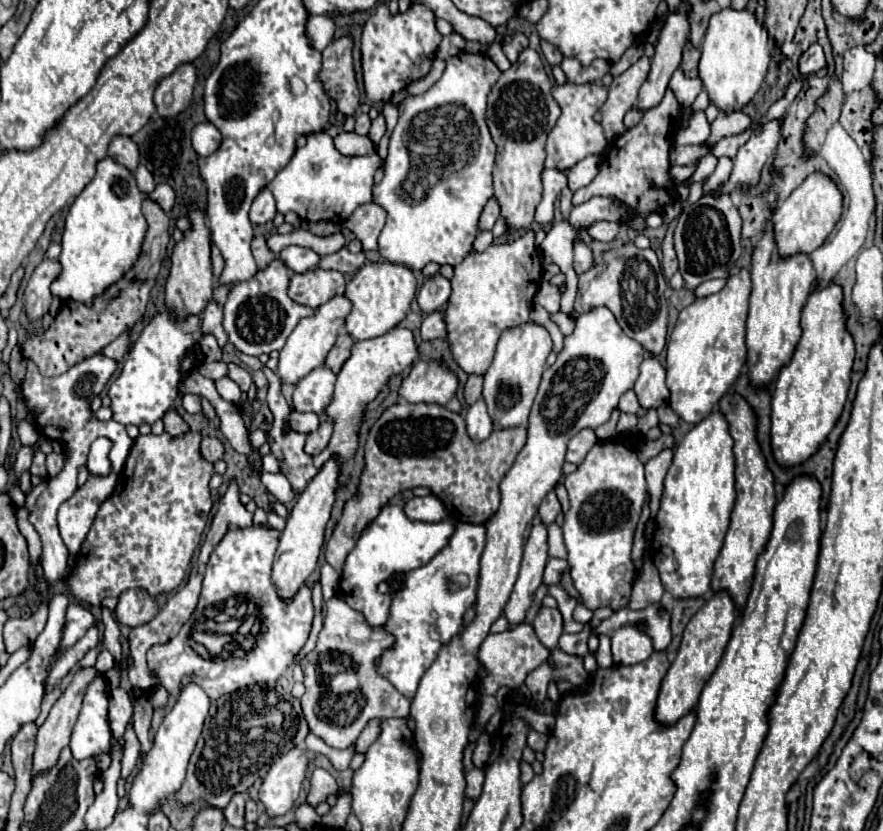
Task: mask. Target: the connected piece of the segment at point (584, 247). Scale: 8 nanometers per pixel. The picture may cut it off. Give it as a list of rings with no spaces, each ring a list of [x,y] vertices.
[[[578,239],[574,243],[574,271],[576,271],[576,275],[586,273],[592,265],[594,265],[594,253],[592,253],[590,245],[586,241]]]

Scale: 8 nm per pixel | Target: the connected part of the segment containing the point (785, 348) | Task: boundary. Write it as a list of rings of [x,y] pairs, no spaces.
[[[772,223],[766,225],[762,237],[752,251],[752,295],[748,311],[748,371],[754,385],[770,383],[776,373],[790,361],[794,347],[802,335],[800,311],[816,281],[816,269],[808,253],[796,253],[790,257],[780,255],[774,239]]]

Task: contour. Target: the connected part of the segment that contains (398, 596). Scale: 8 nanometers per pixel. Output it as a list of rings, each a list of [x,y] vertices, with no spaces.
[[[458,523],[450,543],[426,565],[410,571],[404,587],[394,593],[386,631],[396,637],[396,645],[380,657],[380,675],[384,675],[408,699],[414,697],[418,681],[432,665],[442,645],[462,631],[462,615],[476,601],[478,559],[486,545],[486,527],[476,523]]]

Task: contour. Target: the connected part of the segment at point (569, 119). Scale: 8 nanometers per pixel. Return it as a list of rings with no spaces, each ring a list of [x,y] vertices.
[[[564,83],[564,85],[556,85],[552,95],[554,95],[556,103],[560,105],[562,115],[558,117],[554,129],[548,133],[546,167],[554,167],[554,169],[564,171],[564,169],[574,167],[584,157],[598,155],[598,153],[604,151],[608,141],[602,133],[602,125],[594,121],[594,113],[606,101],[606,89],[604,89],[602,83],[584,83],[584,85]]]

